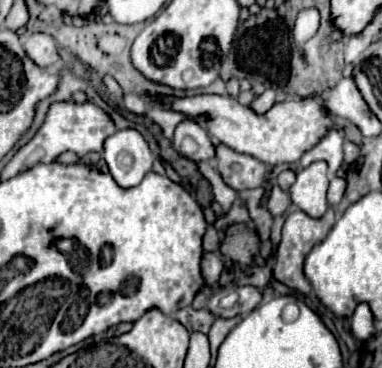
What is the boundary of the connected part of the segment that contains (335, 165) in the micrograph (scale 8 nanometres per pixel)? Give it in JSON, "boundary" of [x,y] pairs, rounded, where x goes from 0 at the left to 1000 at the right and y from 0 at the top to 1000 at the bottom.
{"boundary":[[[861,353],[856,370],[846,370],[835,380],[835,391],[825,391],[809,413],[798,413],[788,424],[788,451],[809,451],[830,435],[851,435],[861,446],[861,478],[872,484],[877,467],[893,457],[898,446],[898,359],[887,353]]]}

